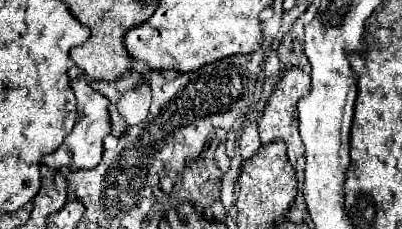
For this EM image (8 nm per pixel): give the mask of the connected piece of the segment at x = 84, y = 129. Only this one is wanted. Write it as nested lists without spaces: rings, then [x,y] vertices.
[[[71,66],[69,68],[69,80],[71,80],[71,88],[75,92],[77,98],[77,122],[73,132],[63,140],[61,148],[57,148],[57,152],[47,154],[41,162],[47,164],[51,170],[77,170],[77,168],[95,168],[101,162],[103,156],[103,138],[111,132],[111,114],[109,114],[109,100],[99,94],[97,90],[93,90],[85,78],[85,72],[81,72],[81,68]]]

